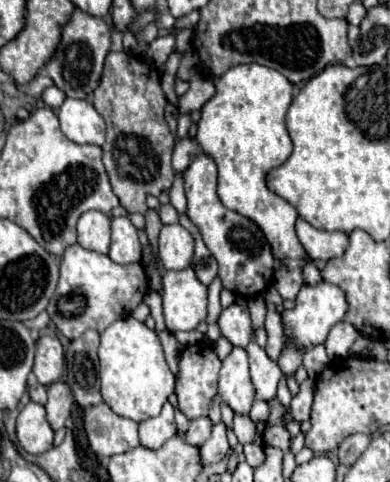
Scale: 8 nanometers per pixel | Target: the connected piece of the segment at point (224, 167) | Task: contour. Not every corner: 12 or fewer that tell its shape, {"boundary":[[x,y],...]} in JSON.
{"boundary":[[250,63],[214,81],[196,139],[224,207],[252,219],[304,287],[298,211],[266,187],[292,153],[292,83]]}

